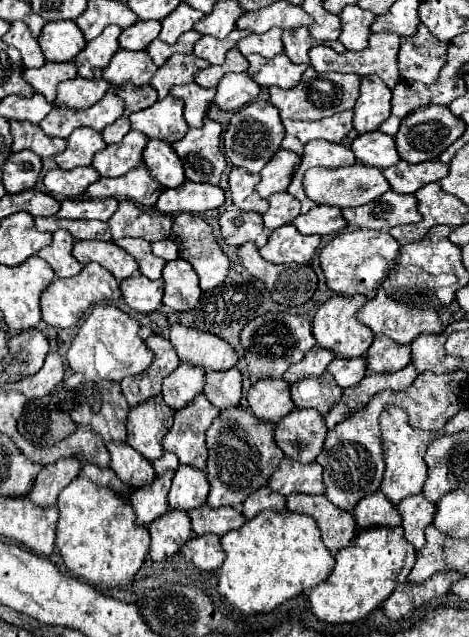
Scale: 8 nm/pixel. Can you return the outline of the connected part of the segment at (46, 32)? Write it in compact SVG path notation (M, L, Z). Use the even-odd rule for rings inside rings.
M73 20L47 22L37 40L49 62L71 62L87 44Z

